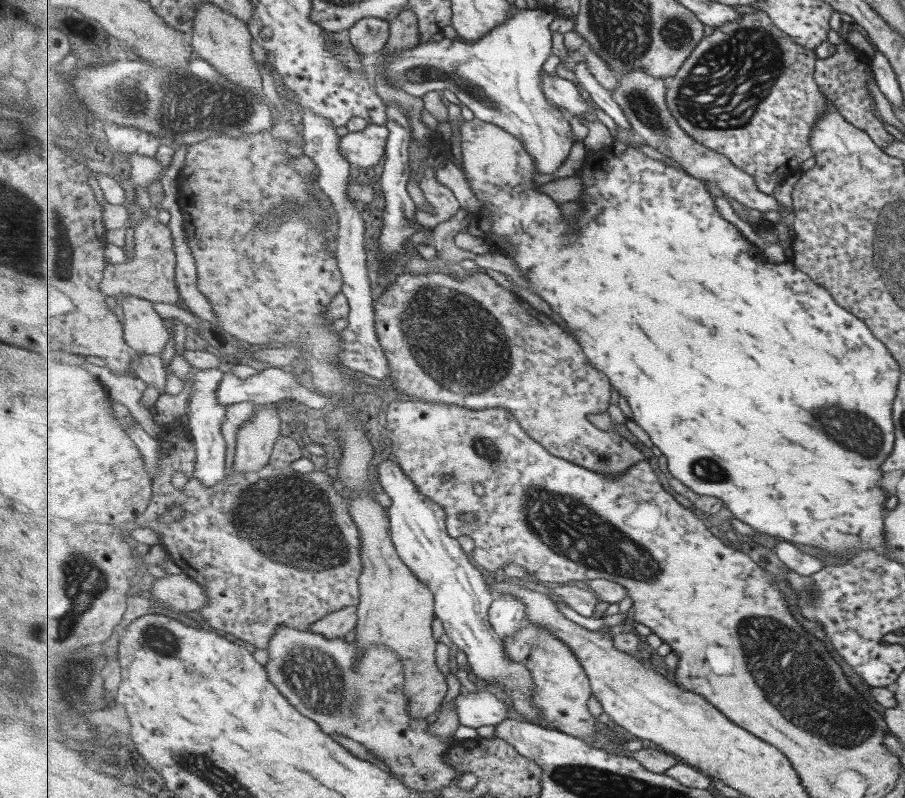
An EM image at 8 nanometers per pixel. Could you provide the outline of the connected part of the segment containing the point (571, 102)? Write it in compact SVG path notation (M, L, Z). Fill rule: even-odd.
M543 72L543 87L547 97L559 107L565 108L571 114L583 116L582 119L597 120L592 111L591 100L586 98L585 101L585 95L579 93L579 89L571 80Z

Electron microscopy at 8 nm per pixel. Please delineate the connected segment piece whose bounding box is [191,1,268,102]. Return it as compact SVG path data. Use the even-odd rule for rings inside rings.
M205 1L200 4L200 8L197 8L191 43L198 56L216 66L221 74L229 77L230 81L243 85L248 91L251 91L258 98L257 101L268 102L261 87L263 84L261 74L257 64L253 61L251 40L254 38L248 24L227 12L223 7L217 6L211 1Z

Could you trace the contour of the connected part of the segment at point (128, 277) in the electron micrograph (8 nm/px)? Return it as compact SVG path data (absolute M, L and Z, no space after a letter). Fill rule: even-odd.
M156 217L141 218L135 229L134 258L127 260L119 269L114 264L107 264L104 270L104 280L100 282L100 291L104 296L117 297L119 294L135 295L151 302L161 302L177 305L181 300L177 282L175 282L175 242L169 226L161 224Z

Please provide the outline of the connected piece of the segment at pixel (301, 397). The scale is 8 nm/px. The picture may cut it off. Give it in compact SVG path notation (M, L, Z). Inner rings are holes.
M281 367L260 368L260 373L251 375L247 378L237 378L231 371L224 373L223 382L217 388L217 399L223 405L232 405L239 402L253 402L254 406L266 406L270 403L286 402L291 404L303 404L309 410L319 412L326 409L331 404L331 400L321 393L311 392L307 390L299 378L291 372L281 370Z

